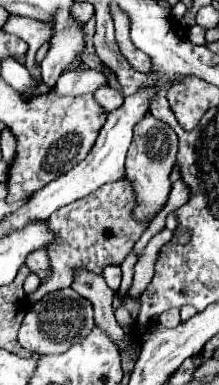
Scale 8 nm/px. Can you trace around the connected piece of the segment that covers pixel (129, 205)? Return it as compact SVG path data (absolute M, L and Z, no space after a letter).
M122 178L100 186L94 194L80 198L70 206L62 206L62 210L56 210L48 220L48 226L58 234L58 240L48 248L52 274L46 282L40 284L40 288L30 296L30 300L38 302L48 292L68 288L74 280L74 268L90 270L92 274L102 274L106 266L122 264L134 242L146 230L146 222L136 222L134 206L136 202L130 180Z

